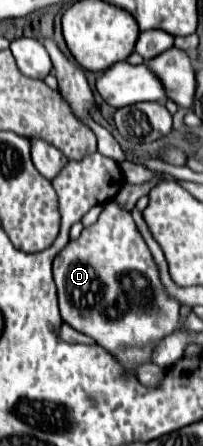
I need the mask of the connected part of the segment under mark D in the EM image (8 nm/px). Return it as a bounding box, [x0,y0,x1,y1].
[53,199,181,377]

